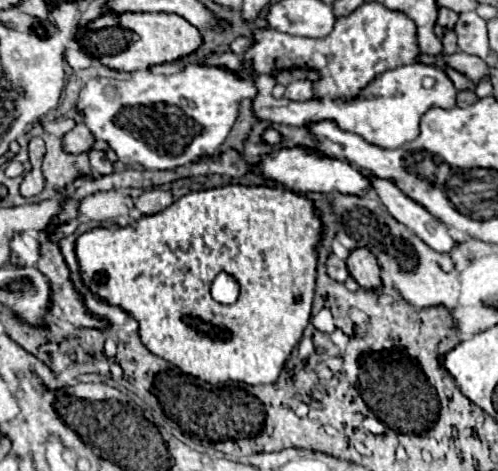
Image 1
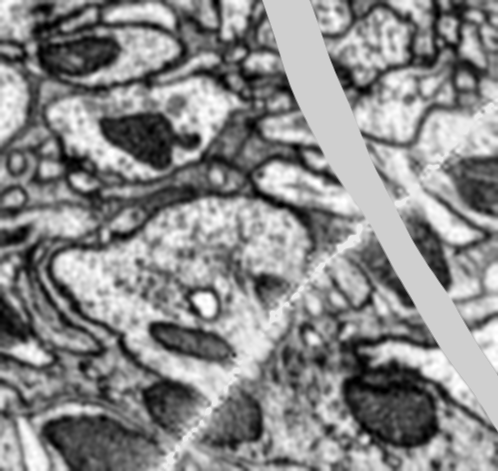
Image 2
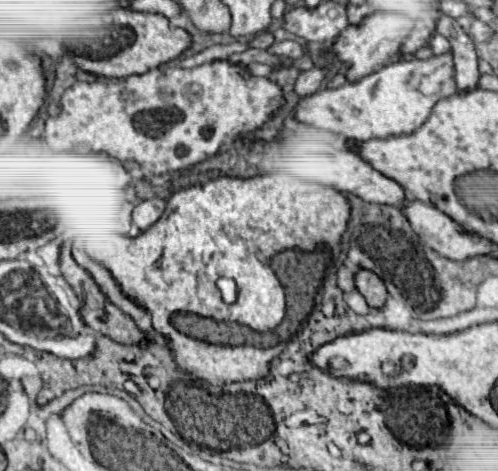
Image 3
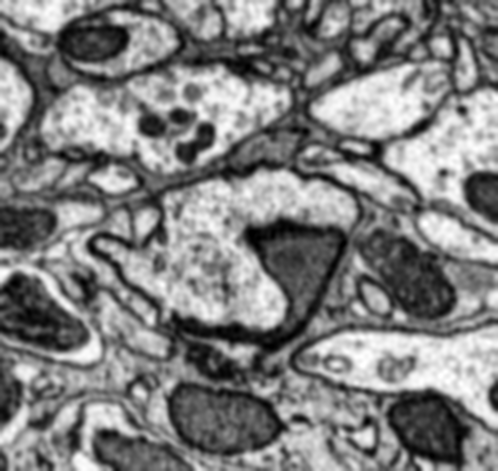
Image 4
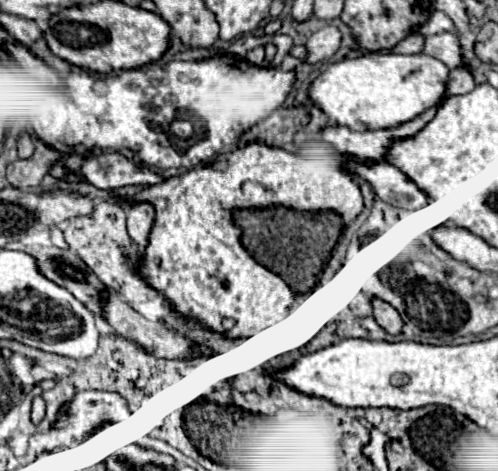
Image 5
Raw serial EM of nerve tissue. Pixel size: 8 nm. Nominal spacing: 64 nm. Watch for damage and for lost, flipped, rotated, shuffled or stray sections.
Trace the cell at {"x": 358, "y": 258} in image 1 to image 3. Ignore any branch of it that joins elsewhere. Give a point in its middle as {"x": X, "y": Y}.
{"x": 375, "y": 294}

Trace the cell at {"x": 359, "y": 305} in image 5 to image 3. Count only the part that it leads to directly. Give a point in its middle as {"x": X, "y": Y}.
{"x": 346, "y": 280}

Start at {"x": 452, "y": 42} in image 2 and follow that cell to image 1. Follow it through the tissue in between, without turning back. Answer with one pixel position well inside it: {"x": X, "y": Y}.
{"x": 447, "y": 18}

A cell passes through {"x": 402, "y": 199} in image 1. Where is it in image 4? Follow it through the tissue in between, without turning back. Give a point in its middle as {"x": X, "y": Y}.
{"x": 446, "y": 232}

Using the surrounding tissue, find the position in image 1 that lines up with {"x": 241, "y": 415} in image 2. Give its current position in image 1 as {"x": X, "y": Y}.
{"x": 247, "y": 416}

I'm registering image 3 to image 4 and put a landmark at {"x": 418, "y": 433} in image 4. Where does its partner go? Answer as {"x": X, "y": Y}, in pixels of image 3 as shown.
{"x": 418, "y": 433}

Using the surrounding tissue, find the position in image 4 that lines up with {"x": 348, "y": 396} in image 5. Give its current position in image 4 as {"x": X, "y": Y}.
{"x": 338, "y": 381}

